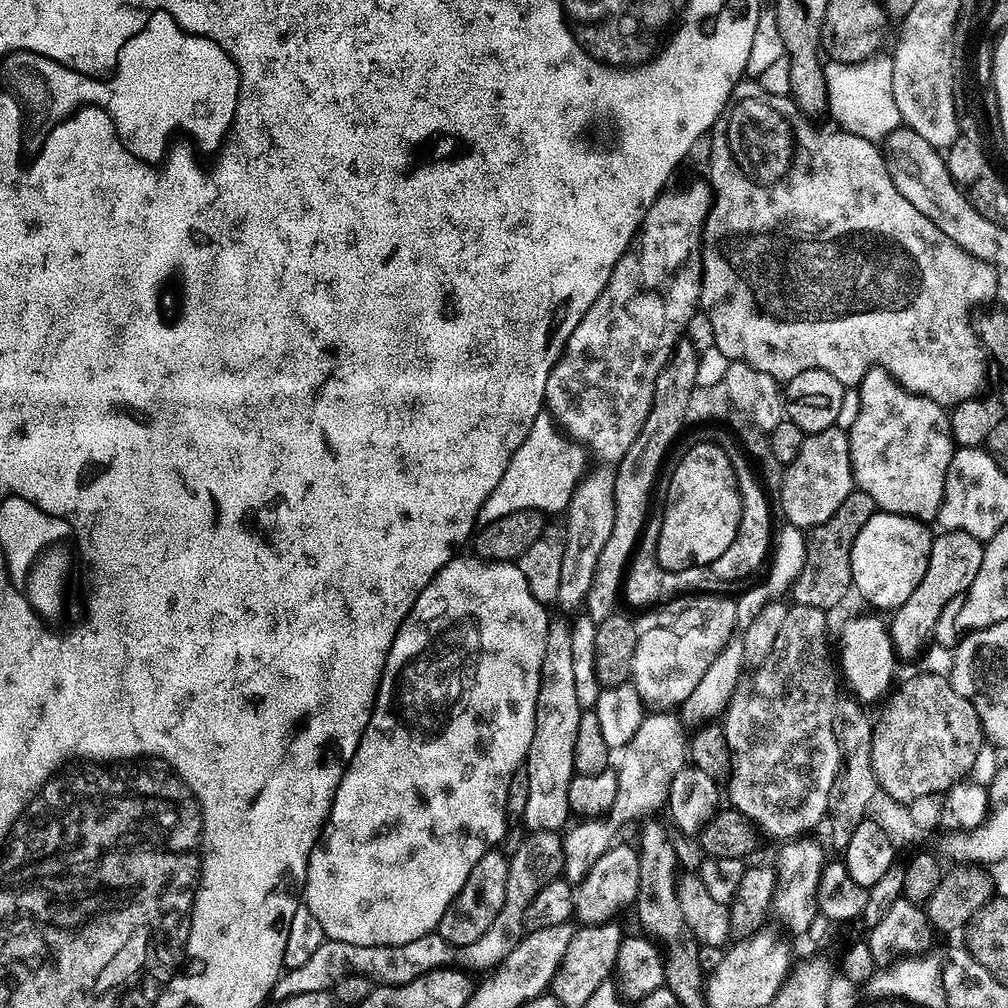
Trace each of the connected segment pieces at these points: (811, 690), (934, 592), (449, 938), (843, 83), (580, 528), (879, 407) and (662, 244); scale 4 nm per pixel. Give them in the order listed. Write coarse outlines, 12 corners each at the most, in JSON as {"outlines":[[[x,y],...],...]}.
{"outlines":[[[793,603],[722,713],[726,796],[777,842],[841,773],[825,609]],[[941,531],[914,594],[891,613],[892,643],[919,657],[946,602],[982,567],[984,544]],[[489,850],[458,890],[438,934],[463,950],[505,901],[509,857]],[[893,62],[824,66],[828,112],[875,144],[901,127]],[[585,479],[568,503],[556,604],[588,599],[614,526],[612,481]],[[879,366],[847,429],[855,487],[935,521],[945,405]],[[664,190],[546,378],[615,465],[700,303],[712,190]]]}

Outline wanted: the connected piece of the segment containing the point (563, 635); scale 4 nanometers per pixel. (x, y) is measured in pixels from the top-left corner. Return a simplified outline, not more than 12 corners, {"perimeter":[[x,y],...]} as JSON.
{"perimeter":[[549,627],[522,824],[570,818],[581,714],[567,627]]}

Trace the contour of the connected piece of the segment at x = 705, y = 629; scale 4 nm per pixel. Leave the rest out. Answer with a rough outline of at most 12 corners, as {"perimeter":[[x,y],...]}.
{"perimeter":[[700,594],[643,629],[631,683],[683,705],[737,631],[736,600]]}

